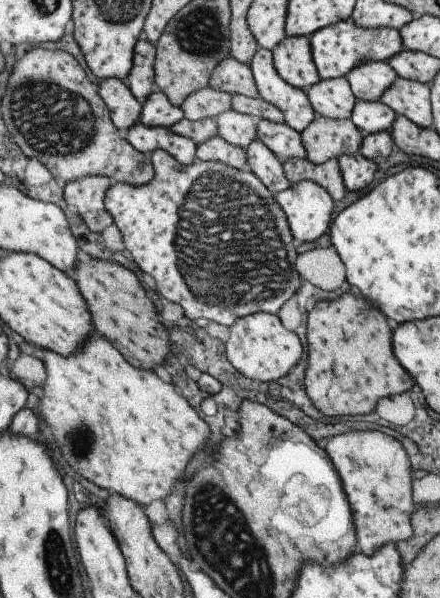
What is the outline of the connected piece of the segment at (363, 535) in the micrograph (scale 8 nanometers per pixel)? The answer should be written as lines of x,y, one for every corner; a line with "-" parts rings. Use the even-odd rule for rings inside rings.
349,431
329,437
325,451
333,466
353,513
353,525
358,550
366,555
375,555
385,543
395,544
413,537
411,513
413,495
410,458
403,445
381,431

